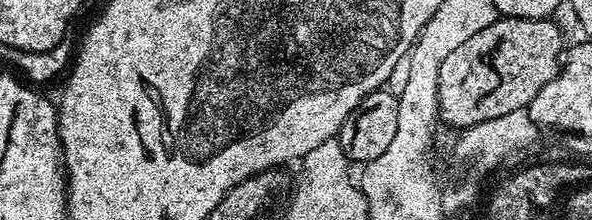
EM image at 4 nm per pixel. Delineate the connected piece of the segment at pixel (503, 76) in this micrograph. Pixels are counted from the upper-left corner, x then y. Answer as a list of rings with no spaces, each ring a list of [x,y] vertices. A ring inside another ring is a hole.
[[[497,17],[490,28],[482,28],[465,40],[459,48],[454,48],[450,56],[442,64],[442,72],[438,76],[437,104],[438,118],[448,126],[467,128],[474,124],[482,124],[486,120],[498,120],[498,116],[506,116],[506,112],[527,110],[529,104],[558,76],[562,59],[566,53],[565,35],[552,18],[505,18]]]

